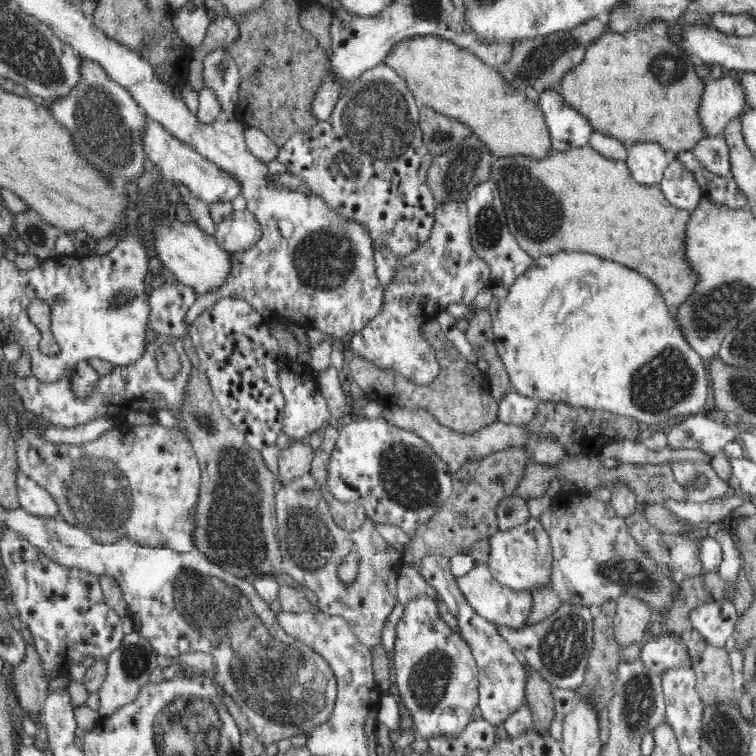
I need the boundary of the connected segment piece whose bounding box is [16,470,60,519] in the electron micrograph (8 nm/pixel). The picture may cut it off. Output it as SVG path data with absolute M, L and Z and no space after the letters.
M16 470L16 473L19 505L23 510L42 518L60 518L59 507L54 501L54 497L20 470Z

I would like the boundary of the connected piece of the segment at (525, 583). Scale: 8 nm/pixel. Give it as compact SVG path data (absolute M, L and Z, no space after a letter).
M536 518L514 526L508 531L498 530L488 537L489 558L486 564L493 578L502 586L516 591L537 592L544 585L551 584L552 548L548 534Z

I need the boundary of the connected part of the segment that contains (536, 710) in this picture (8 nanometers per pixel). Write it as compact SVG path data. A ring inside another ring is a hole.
M526 666L526 669L525 702L526 709L530 711L533 730L538 734L548 734L550 725L557 715L551 693L552 685L530 666Z

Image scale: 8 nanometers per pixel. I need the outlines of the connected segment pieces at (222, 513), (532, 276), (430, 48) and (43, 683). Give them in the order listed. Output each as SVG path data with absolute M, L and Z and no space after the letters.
M192 366L188 382L184 386L182 402L174 410L176 426L186 435L194 449L198 465L201 466L198 501L193 512L193 540L195 549L204 554L210 562L220 566L236 578L251 579L281 573L283 564L282 544L279 538L277 515L274 513L276 489L282 489L286 482L279 476L279 455L281 449L274 443L261 451L252 448L243 432L235 428L218 404L204 368Z
M560 252L545 257L533 259L529 269L522 273L507 290L506 295L500 298L496 318L493 319L492 328L494 342L501 364L508 373L511 386L518 394L530 397L539 403L558 402L568 403L573 407L586 407L633 418L638 422L645 422L653 429L665 427L666 421L672 416L685 417L687 415L703 412L706 398L708 398L708 378L701 355L686 342L685 335L680 332L674 316L668 312L662 295L652 284L649 278L630 270L629 267L611 260L604 260L592 254L580 252Z
M434 35L413 37L402 41L390 50L384 64L390 66L407 84L415 102L425 105L436 112L454 118L468 125L480 141L491 151L494 158L498 157L529 157L542 160L548 156L551 148L549 127L546 126L544 113L523 91L506 86L506 81L497 68L483 63L472 51L458 47Z
M25 640L25 658L10 667L12 687L20 709L42 715L47 699L48 681L42 675L42 663L34 644Z

